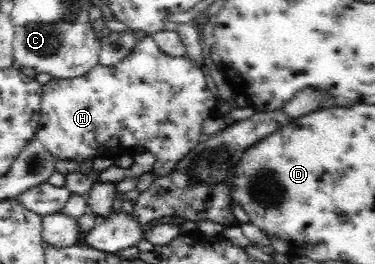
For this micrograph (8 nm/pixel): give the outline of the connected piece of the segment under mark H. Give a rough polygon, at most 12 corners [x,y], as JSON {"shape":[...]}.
{"shape":[[151,36],[113,67],[43,86],[60,159],[134,145],[165,177],[217,110],[205,75]]}

